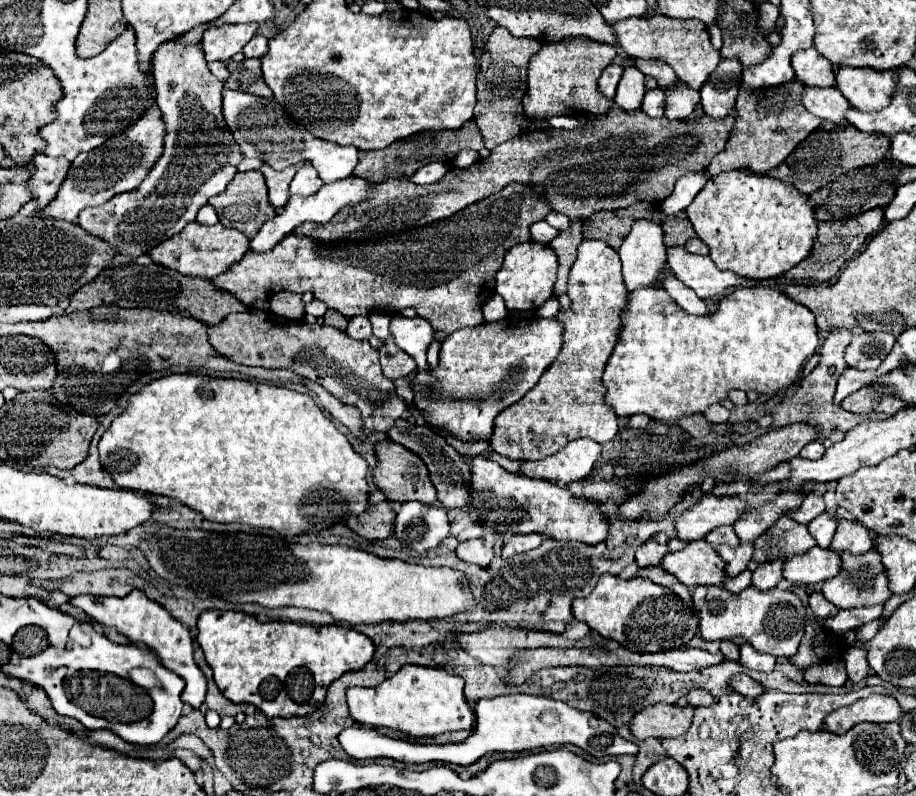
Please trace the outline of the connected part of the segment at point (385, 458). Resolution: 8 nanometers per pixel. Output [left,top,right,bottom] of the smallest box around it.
[372,439,436,505]

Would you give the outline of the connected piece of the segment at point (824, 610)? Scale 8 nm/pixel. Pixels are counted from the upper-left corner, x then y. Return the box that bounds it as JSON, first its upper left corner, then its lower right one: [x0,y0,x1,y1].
[810,593,838,619]

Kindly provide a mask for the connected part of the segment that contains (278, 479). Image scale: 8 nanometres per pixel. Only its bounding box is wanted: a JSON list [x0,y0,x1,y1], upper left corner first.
[98,373,368,537]

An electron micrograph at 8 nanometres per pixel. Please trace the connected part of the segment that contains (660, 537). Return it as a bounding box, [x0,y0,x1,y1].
[636,533,668,567]

